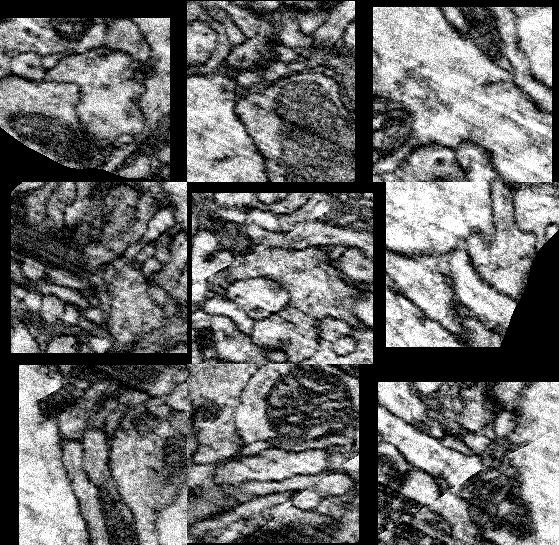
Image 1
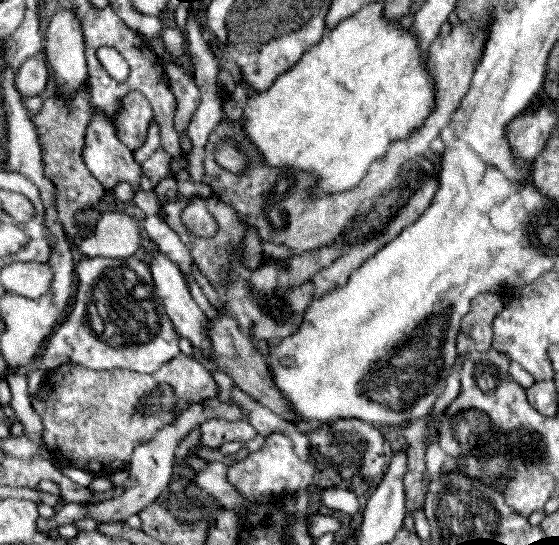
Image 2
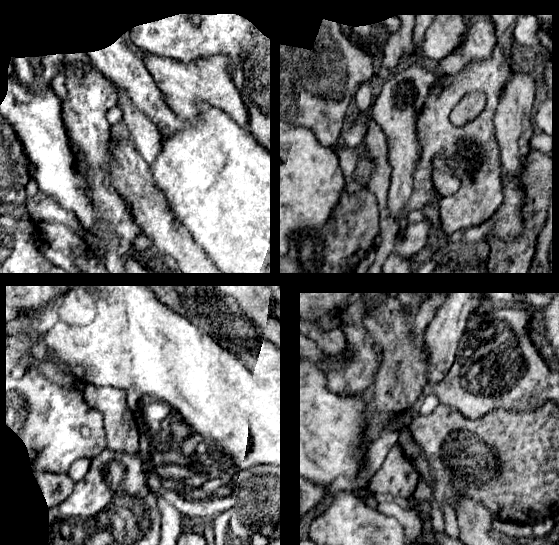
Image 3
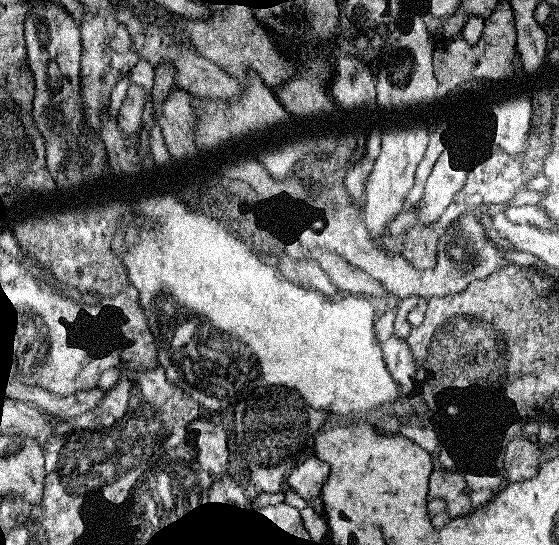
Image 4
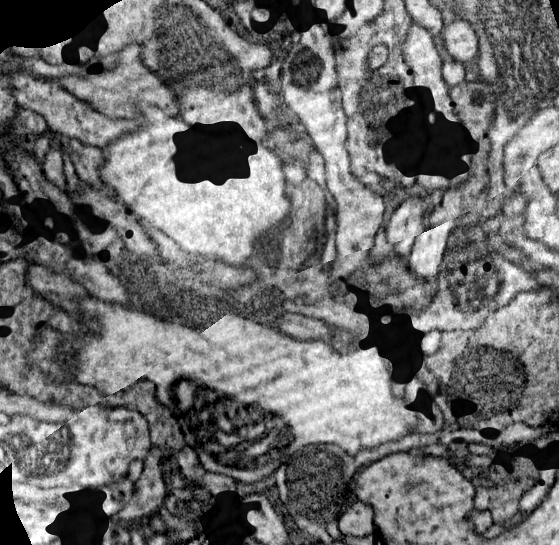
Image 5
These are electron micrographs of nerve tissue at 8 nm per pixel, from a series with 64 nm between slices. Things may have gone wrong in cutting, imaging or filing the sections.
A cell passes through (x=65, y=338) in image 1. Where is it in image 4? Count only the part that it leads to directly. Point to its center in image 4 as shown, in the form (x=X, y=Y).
(x=308, y=480)

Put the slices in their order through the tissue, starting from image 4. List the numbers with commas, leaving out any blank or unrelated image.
4, 5, 3, 2, 1

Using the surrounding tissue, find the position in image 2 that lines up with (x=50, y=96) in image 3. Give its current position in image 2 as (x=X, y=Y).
(x=515, y=1)

